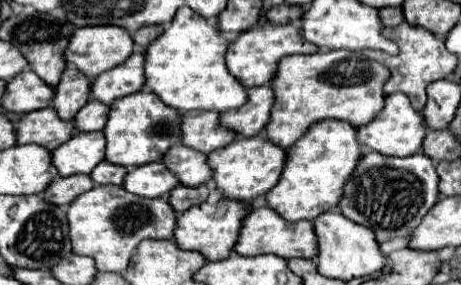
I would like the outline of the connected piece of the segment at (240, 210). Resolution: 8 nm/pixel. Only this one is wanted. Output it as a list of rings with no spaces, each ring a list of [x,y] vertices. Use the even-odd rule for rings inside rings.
[[[221,199],[217,205],[201,203],[197,207],[191,207],[177,219],[177,231],[175,231],[175,241],[179,247],[201,251],[209,261],[221,261],[231,255],[235,249],[235,243],[241,233],[241,225],[245,217],[251,213],[251,205],[241,203],[237,199]]]

